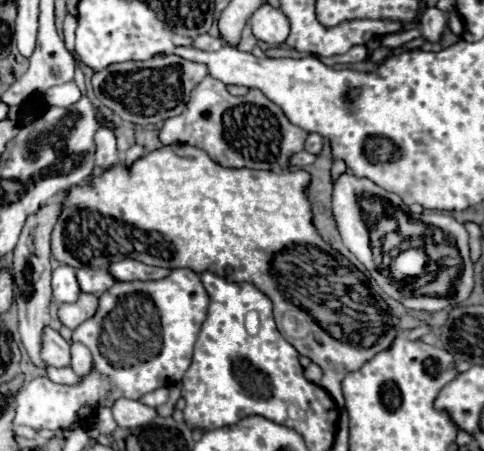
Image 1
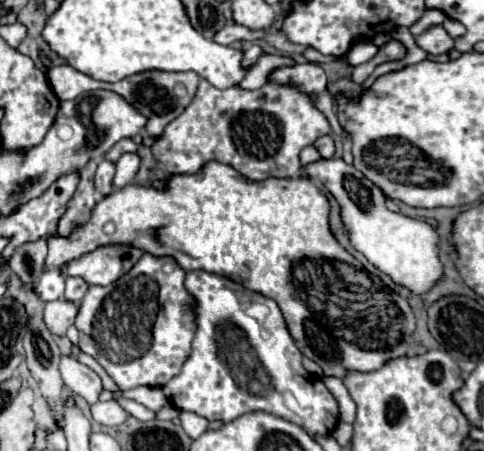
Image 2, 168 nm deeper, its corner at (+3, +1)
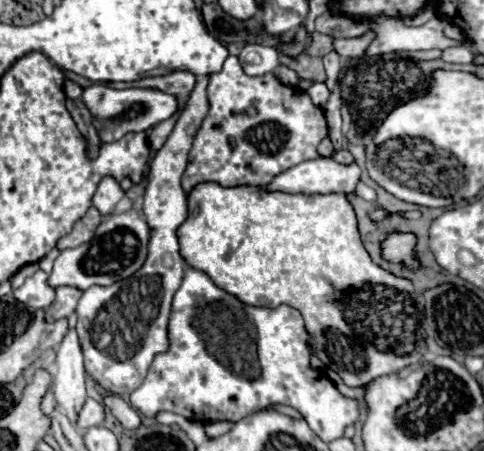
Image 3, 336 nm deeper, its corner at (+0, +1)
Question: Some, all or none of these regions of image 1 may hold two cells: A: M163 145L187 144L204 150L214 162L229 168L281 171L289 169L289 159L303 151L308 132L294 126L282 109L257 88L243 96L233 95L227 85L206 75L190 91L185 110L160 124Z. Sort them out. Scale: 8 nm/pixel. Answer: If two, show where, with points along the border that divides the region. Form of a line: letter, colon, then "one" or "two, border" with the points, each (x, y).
A: one

